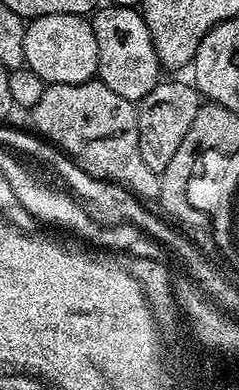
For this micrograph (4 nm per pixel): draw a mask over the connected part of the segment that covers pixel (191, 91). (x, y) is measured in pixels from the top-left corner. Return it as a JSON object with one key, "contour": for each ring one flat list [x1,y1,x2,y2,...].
{"contour":[[167,79,160,80,159,85,138,102,141,158,153,174,161,175,172,161,181,139,185,139,189,127,193,127,193,119,197,119,200,104,201,94,194,84]]}

